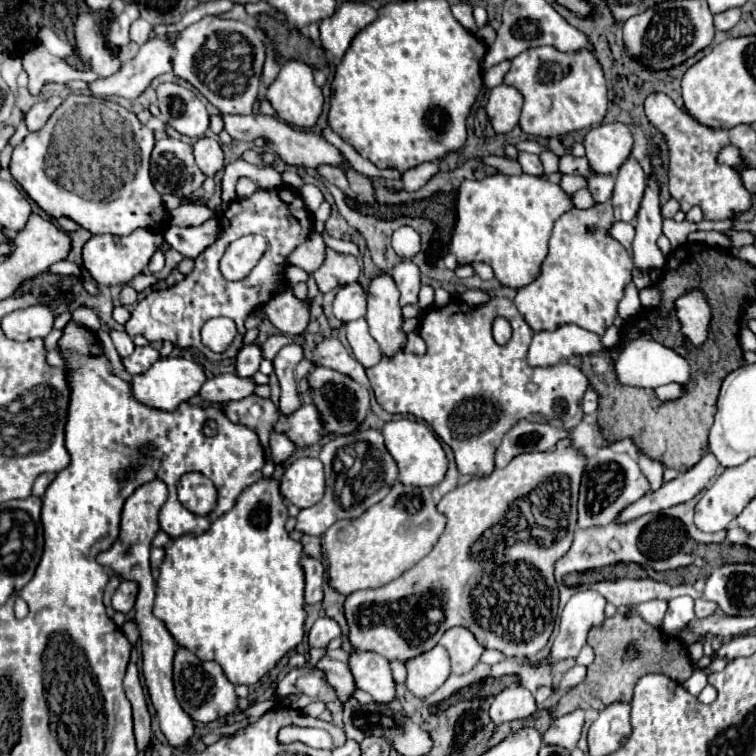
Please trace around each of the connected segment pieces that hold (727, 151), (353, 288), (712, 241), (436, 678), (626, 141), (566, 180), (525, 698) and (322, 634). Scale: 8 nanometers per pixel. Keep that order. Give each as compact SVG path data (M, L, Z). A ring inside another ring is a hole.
M724 147L724 151L720 151L718 161L730 167L744 167L744 161L740 159L740 153L736 151L736 147Z
M350 283L338 289L334 299L334 315L342 323L348 323L366 315L366 293L358 283Z
M700 231L700 233L692 233L690 241L696 243L706 243L710 247L718 247L718 249L730 249L732 239L730 235L722 233L722 231Z
M442 645L432 647L426 653L420 653L406 661L408 677L406 687L416 697L428 697L432 695L450 675L450 659L448 651L444 651Z
M602 123L592 127L584 139L586 159L598 175L616 175L632 145L634 137L624 123Z
M564 175L564 177L560 179L560 187L572 197L578 189L586 187L586 179L584 179L584 177L576 177L576 175Z
M510 685L498 693L490 705L490 719L500 723L510 723L514 719L526 719L536 711L534 697L522 685Z
M320 617L320 619L316 619L316 623L312 625L312 629L308 633L308 643L310 643L310 647L326 649L326 645L334 637L340 637L340 625L334 619Z

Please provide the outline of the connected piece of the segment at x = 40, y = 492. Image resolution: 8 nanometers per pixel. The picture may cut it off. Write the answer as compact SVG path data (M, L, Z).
M44 473L44 475L40 475L40 477L36 479L36 483L34 483L32 495L36 495L36 497L44 497L44 493L46 493L48 485L52 483L52 479L54 479L54 475L52 475L52 473Z

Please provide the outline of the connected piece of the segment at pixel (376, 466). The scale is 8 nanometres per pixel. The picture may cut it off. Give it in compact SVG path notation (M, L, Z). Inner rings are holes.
M374 429L328 441L320 451L320 461L326 469L326 493L320 503L310 509L302 509L296 517L296 531L308 535L320 537L336 521L360 517L368 507L380 503L390 493L390 487L396 483L398 477L396 461L386 451L380 431ZM356 451L362 451L364 457L358 457Z

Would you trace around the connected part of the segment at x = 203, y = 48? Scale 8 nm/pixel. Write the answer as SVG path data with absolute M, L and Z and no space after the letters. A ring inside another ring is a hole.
M206 15L178 35L172 65L174 73L190 81L222 115L248 115L258 97L264 65L264 39L244 21Z

